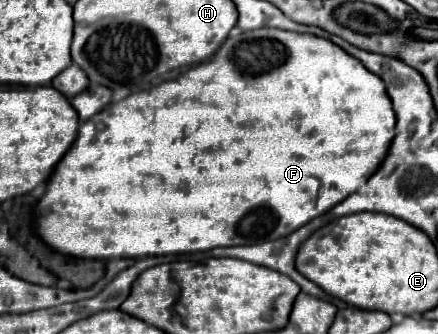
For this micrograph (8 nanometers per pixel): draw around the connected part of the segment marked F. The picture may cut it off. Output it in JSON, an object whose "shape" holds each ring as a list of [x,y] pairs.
{"shape":[[[253,29],[237,37],[229,37],[209,63],[191,67],[177,79],[165,81],[145,91],[127,95],[121,101],[107,105],[101,113],[95,113],[89,121],[79,125],[75,143],[65,157],[55,165],[47,179],[45,193],[35,205],[35,235],[53,251],[69,257],[107,261],[110,259],[135,259],[145,255],[169,255],[169,253],[195,253],[213,247],[231,245],[255,245],[275,241],[291,231],[299,229],[307,221],[327,213],[329,207],[341,203],[355,193],[381,165],[387,149],[395,137],[395,113],[385,85],[381,79],[369,73],[355,57],[349,57],[343,49],[337,49],[327,39],[315,35],[301,35],[281,29]]]}

